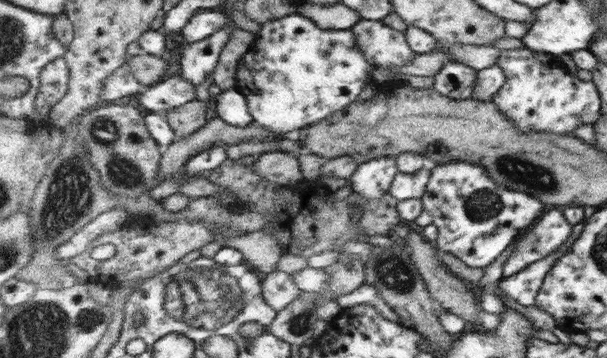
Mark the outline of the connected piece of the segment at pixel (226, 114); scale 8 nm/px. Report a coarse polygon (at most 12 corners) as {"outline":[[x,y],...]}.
{"outline":[[236,89],[217,95],[216,113],[237,127],[254,123],[247,98]]}

